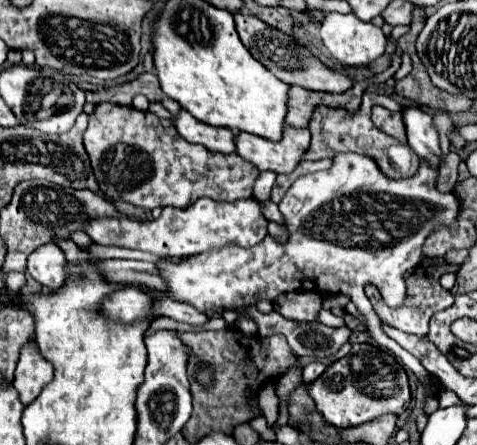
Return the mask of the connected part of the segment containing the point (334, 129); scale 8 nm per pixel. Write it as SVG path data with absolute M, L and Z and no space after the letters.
M363 93L363 101L357 109L357 113L347 113L347 109L317 109L309 121L309 131L311 131L311 145L307 149L307 153L303 155L303 159L325 159L325 157L335 157L337 153L361 153L361 155L369 155L377 161L379 169L391 177L391 179L399 179L399 177L411 177L413 173L399 173L397 169L393 169L389 157L387 157L387 149L391 145L397 145L399 141L395 141L393 137L381 133L373 121L371 121L371 107L373 105L383 105L383 107L399 107L399 103L395 103L391 97L387 95L377 95L377 93Z

